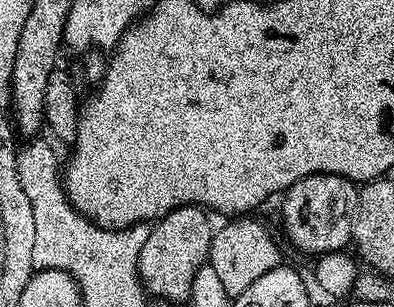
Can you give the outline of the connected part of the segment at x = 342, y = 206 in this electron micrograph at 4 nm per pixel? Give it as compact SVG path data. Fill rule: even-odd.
M307 175L283 192L279 200L280 219L289 241L311 257L343 252L352 243L352 222L359 200L357 184L351 179L341 175Z

